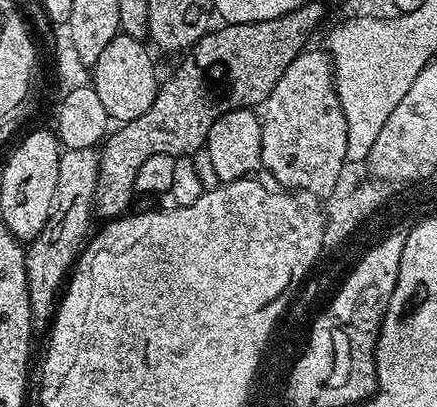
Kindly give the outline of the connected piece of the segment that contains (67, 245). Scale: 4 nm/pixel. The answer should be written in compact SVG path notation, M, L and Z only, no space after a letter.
M63 149L59 154L57 191L53 191L53 207L49 211L49 219L25 249L25 275L29 287L31 319L38 321L39 325L55 316L61 290L68 280L77 254L92 232L91 221L93 222L100 160L100 154L95 149Z

